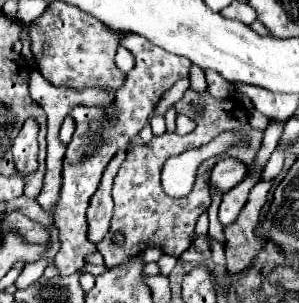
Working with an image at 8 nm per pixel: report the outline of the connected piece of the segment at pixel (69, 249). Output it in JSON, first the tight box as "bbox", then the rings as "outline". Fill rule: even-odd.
{"bbox":[54,33,190,275],"outline":[[[124,33],[120,37],[120,45],[126,47],[134,57],[136,57],[136,67],[126,75],[124,87],[116,93],[116,107],[118,115],[108,117],[104,109],[100,107],[74,107],[70,111],[70,117],[76,123],[76,131],[72,135],[72,141],[66,149],[64,155],[64,165],[62,165],[62,191],[58,197],[58,205],[54,207],[54,221],[58,229],[58,239],[60,239],[60,251],[56,253],[56,267],[60,269],[62,275],[72,275],[76,273],[84,263],[86,257],[96,253],[96,247],[88,241],[86,231],[88,231],[88,221],[86,221],[86,209],[88,201],[98,189],[102,171],[106,169],[108,161],[116,155],[118,149],[130,149],[134,137],[142,131],[142,127],[148,123],[148,117],[152,109],[156,107],[160,95],[170,89],[178,79],[188,75],[190,63],[188,59],[178,55],[172,55],[146,39],[140,39],[140,35]],[[94,121],[98,121],[98,131],[94,131]]]}

